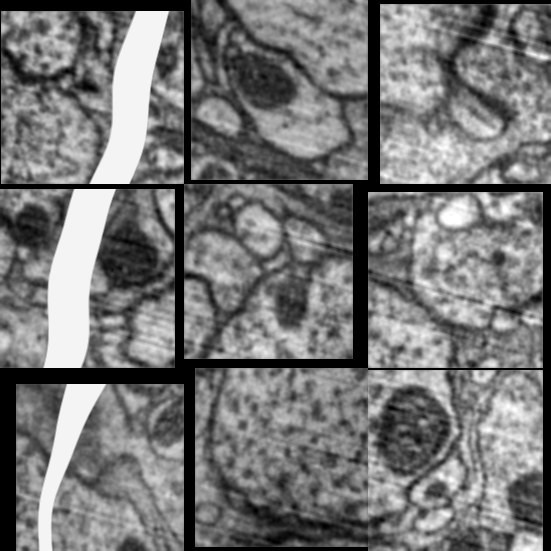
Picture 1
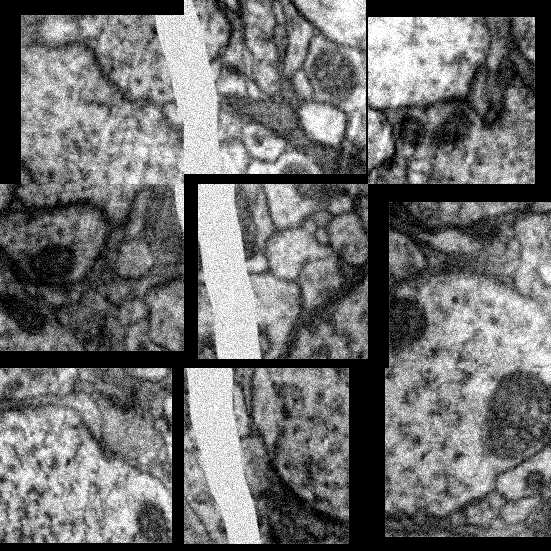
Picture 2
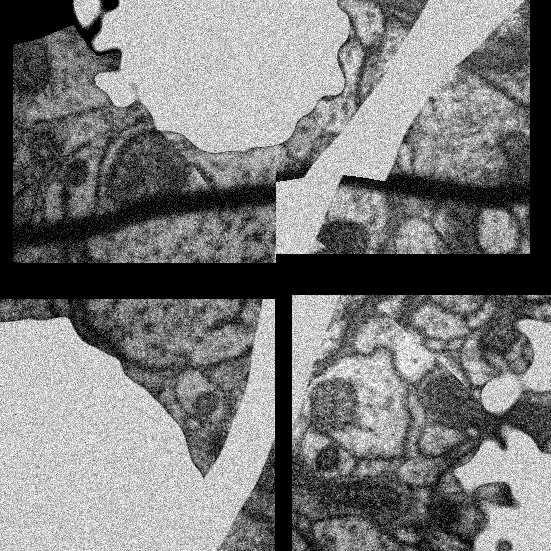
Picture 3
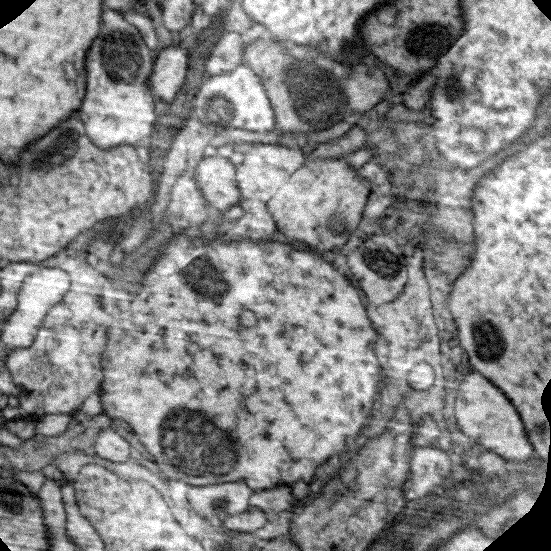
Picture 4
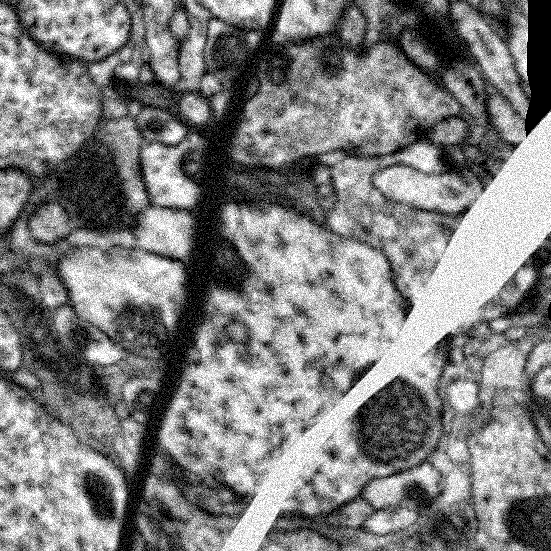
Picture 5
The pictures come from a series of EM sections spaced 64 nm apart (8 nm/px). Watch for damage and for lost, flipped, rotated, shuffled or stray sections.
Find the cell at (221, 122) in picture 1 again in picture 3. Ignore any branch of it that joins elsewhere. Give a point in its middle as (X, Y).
(497, 232)

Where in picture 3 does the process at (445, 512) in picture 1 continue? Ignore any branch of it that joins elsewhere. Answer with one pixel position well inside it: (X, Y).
(54, 207)

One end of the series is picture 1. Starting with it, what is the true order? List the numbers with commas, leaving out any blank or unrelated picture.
1, 4, 2, 5, 3

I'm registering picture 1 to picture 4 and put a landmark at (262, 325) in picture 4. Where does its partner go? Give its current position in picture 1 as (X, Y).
(303, 375)

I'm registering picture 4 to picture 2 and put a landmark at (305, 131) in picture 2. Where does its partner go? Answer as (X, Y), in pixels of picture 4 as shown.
(181, 77)

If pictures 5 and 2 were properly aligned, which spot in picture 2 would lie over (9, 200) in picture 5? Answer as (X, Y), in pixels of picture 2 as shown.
(91, 235)

